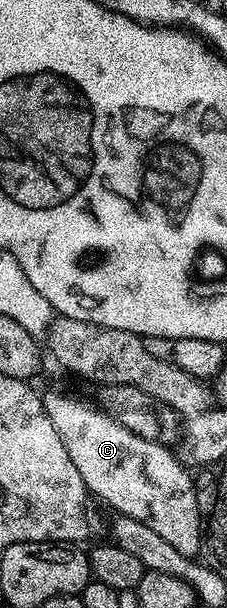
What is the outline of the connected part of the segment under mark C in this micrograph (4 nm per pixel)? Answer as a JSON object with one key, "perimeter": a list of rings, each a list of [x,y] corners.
{"perimeter":[[[47,392],[44,400],[48,419],[52,419],[52,427],[56,427],[56,435],[60,435],[60,443],[64,443],[87,490],[93,496],[95,493],[104,504],[111,505],[115,514],[142,521],[176,551],[180,551],[181,555],[197,558],[202,548],[203,532],[202,520],[198,514],[198,489],[196,481],[194,485],[190,478],[191,470],[175,454],[174,458],[165,444],[145,441],[120,423],[114,422],[101,408],[89,409],[84,402],[77,401],[74,397],[61,397],[58,393]]]}

